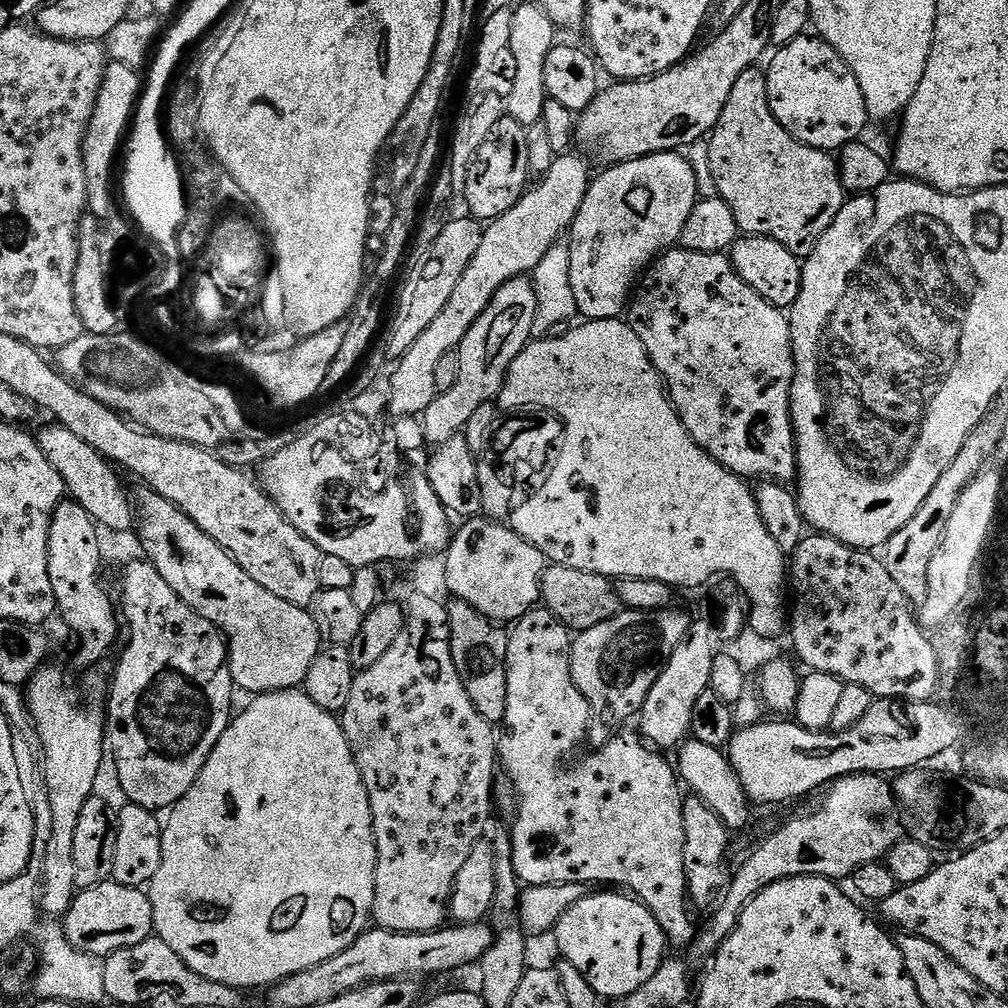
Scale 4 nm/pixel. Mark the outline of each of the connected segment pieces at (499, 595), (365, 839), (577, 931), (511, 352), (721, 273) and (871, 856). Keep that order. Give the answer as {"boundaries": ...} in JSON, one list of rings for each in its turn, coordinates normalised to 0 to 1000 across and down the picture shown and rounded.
{"boundaries":[[[[464,514],[456,525],[451,525],[446,539],[439,549],[442,558],[442,581],[451,594],[470,601],[484,615],[489,617],[511,617],[533,602],[536,595],[536,575],[540,571],[542,557],[534,545],[522,538],[512,527],[500,518],[487,514]]],[[[292,683],[283,687],[263,687],[247,694],[250,695],[243,700],[242,707],[231,713],[216,740],[212,740],[192,780],[188,780],[186,788],[166,807],[167,813],[165,810],[161,817],[161,855],[145,884],[151,900],[154,928],[165,935],[192,966],[200,966],[200,970],[208,970],[208,974],[220,974],[220,978],[229,980],[265,982],[300,962],[315,958],[315,954],[323,954],[323,950],[331,950],[331,946],[339,946],[339,942],[366,920],[371,895],[373,832],[369,822],[369,801],[340,717],[330,707],[319,704],[319,700],[312,700],[302,686]]],[[[611,883],[588,885],[591,885],[588,889],[587,886],[580,887],[572,897],[565,899],[565,903],[562,903],[562,907],[558,907],[558,911],[552,917],[550,930],[552,929],[552,937],[556,939],[555,947],[563,952],[565,958],[569,958],[569,962],[573,962],[573,966],[577,966],[581,974],[585,974],[585,978],[589,978],[594,988],[600,990],[623,988],[641,974],[645,974],[645,970],[649,970],[649,966],[659,955],[661,951],[659,924],[657,919],[653,919],[646,903],[626,888],[616,887]]],[[[512,274],[506,280],[502,280],[502,284],[494,288],[494,292],[490,292],[482,308],[478,308],[474,319],[470,319],[470,323],[462,327],[462,335],[458,335],[455,346],[451,350],[454,355],[454,379],[450,379],[446,387],[434,391],[431,399],[427,399],[427,403],[419,410],[421,433],[429,439],[429,442],[436,442],[446,435],[457,432],[460,424],[466,419],[466,414],[470,412],[470,407],[474,407],[474,403],[479,401],[489,400],[495,394],[510,355],[514,355],[516,348],[529,336],[528,324],[533,308],[534,296],[527,277]]],[[[674,244],[658,251],[638,271],[625,295],[621,319],[637,335],[641,351],[659,378],[677,423],[704,454],[728,471],[758,476],[790,475],[790,429],[786,426],[784,387],[788,375],[782,313],[744,288],[717,250],[683,250]]],[[[873,768],[836,770],[834,774],[828,775],[816,787],[816,789],[818,788],[817,802],[810,802],[807,806],[800,807],[799,810],[790,810],[787,813],[780,814],[771,825],[764,826],[755,835],[754,841],[748,842],[739,851],[738,858],[731,865],[729,862],[725,866],[722,884],[709,898],[708,904],[705,906],[707,909],[703,911],[698,926],[693,926],[692,937],[694,933],[695,942],[702,944],[701,946],[709,945],[714,936],[728,923],[738,899],[744,896],[757,881],[768,875],[779,873],[785,869],[818,869],[820,873],[833,875],[836,874],[836,869],[837,872],[844,870],[845,865],[851,863],[851,859],[859,859],[868,853],[876,854],[883,842],[899,829],[897,817],[893,814],[894,803],[891,801],[886,779],[882,775],[880,778],[877,774],[880,773]]]]}

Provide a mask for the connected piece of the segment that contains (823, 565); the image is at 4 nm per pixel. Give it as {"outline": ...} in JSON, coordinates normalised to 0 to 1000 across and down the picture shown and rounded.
{"outline":[[[816,530],[799,531],[797,538],[784,550],[784,583],[788,588],[788,594],[784,599],[786,643],[795,655],[793,658],[800,659],[803,666],[823,669],[840,679],[857,680],[868,693],[897,693],[920,697],[930,689],[932,667],[929,651],[927,651],[927,642],[924,641],[922,635],[922,628],[915,622],[906,600],[899,593],[899,589],[895,589],[894,583],[887,578],[887,573],[883,573],[883,565],[879,565],[876,555],[872,551],[856,544],[844,544]]]}

